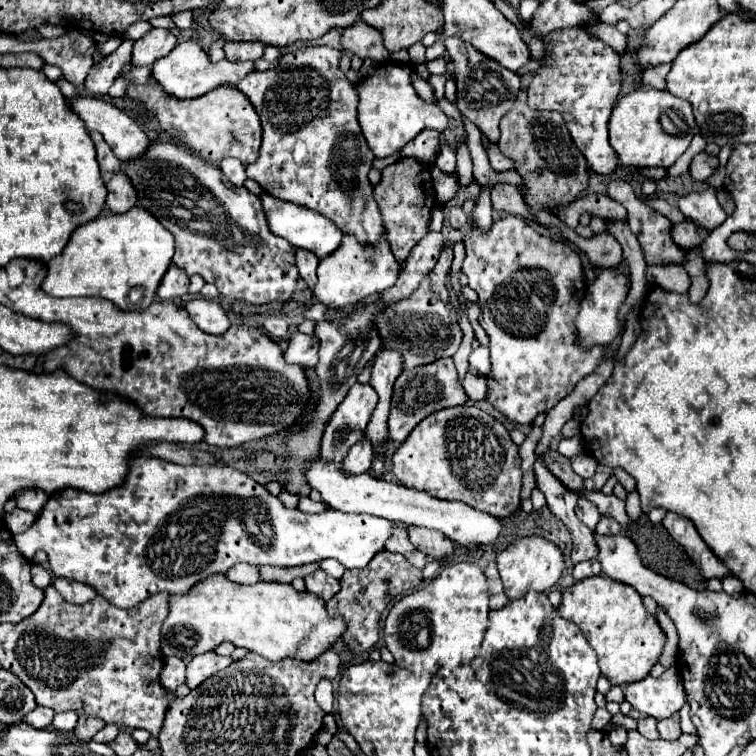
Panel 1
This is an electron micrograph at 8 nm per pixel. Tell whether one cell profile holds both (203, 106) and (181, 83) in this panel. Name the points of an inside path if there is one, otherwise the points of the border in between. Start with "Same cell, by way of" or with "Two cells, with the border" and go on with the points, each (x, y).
Two cells, with the border (152, 77), (159, 81), (162, 89), (168, 95), (180, 99), (198, 98), (219, 86), (226, 85)

